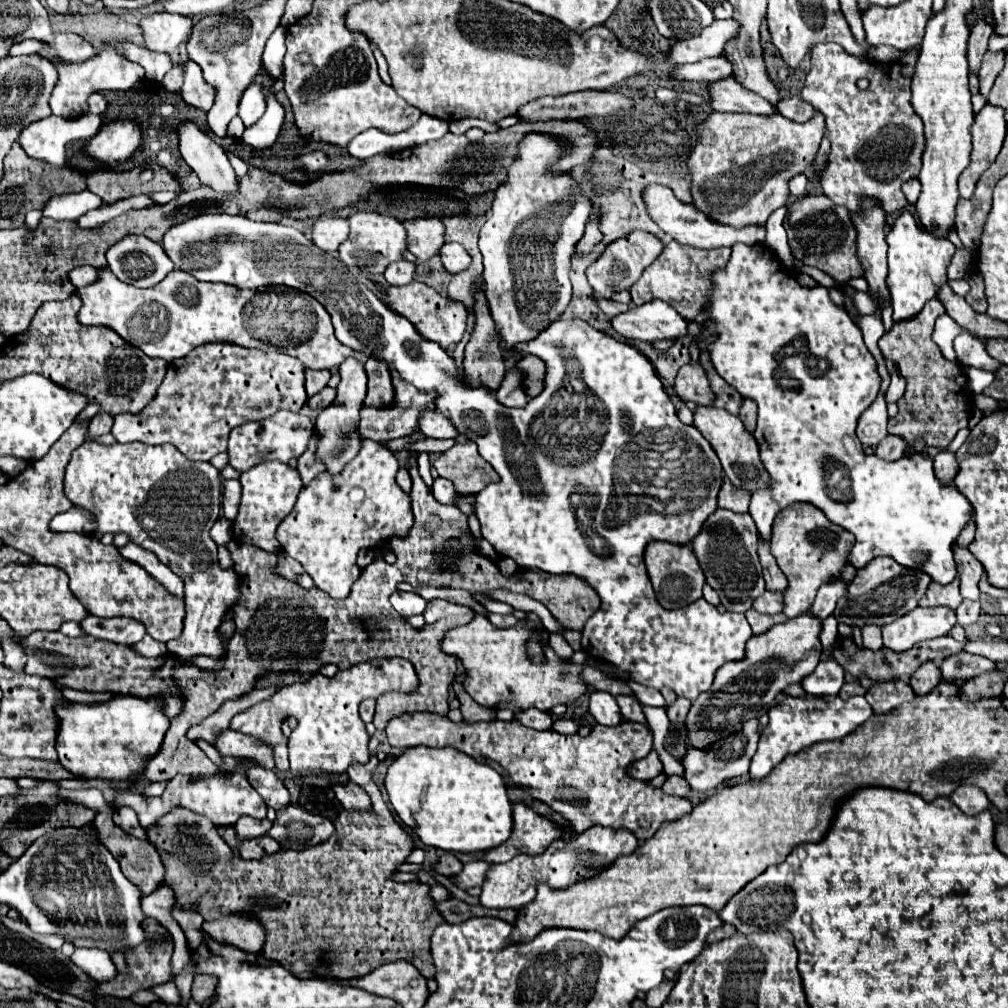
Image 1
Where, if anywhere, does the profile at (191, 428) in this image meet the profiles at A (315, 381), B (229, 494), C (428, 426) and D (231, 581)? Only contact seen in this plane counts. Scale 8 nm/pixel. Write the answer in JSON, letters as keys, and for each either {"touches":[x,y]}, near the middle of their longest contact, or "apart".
{"A":{"touches":[304,383]},"B":"apart","C":"apart","D":{"touches":[163,444]}}

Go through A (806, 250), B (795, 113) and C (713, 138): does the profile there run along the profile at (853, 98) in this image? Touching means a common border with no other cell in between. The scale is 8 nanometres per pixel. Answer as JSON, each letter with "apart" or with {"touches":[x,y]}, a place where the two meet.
{"A":{"touches":[837,204]},"B":{"touches":[807,102]},"C":{"touches":[823,116]}}

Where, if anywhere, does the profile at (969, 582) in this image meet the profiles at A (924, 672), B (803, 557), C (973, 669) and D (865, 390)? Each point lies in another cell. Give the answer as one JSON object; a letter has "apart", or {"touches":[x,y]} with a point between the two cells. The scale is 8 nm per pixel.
{"A":"apart","B":"apart","C":"apart","D":{"touches":[954,560]}}

